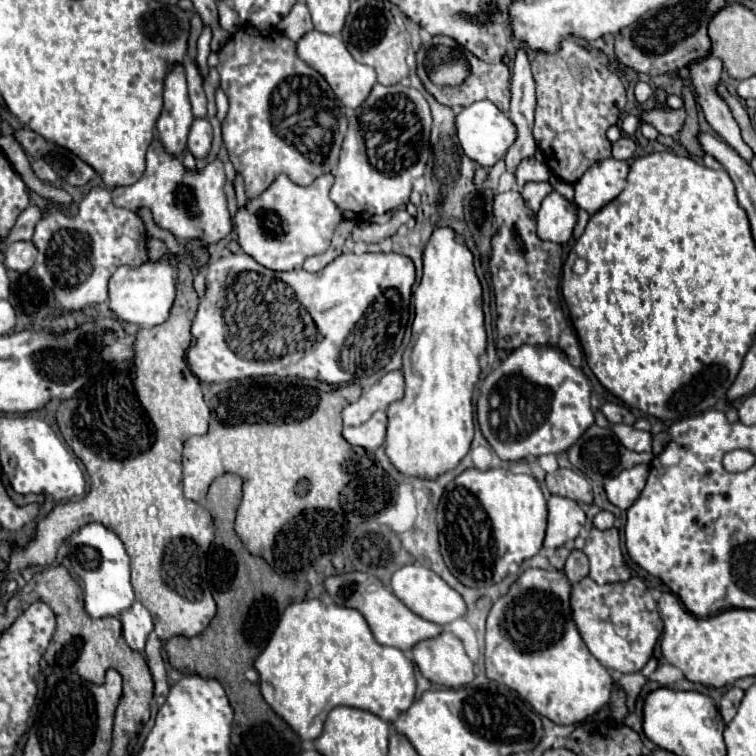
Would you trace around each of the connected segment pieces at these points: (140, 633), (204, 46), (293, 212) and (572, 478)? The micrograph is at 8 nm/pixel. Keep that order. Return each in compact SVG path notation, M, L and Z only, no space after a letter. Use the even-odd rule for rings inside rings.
M136 602L128 612L124 612L124 616L120 616L120 620L122 620L124 638L126 638L128 646L132 650L144 654L146 638L154 630L154 622L152 622L150 612L140 602Z
M204 28L202 36L198 40L198 66L204 76L208 74L208 64L206 64L208 54L210 54L210 32L208 32L208 28Z
M324 174L324 176L316 178L310 186L298 186L288 176L278 176L264 194L248 200L246 208L240 208L236 212L234 222L236 222L236 234L238 234L240 248L248 256L252 256L258 264L262 264L268 270L276 270L276 272L300 268L306 258L326 252L330 246L330 238L334 234L334 228L342 220L340 208L330 200L332 184L334 184L332 174Z
M560 468L558 474L548 474L546 476L546 486L552 494L570 498L574 502L592 504L592 500L594 500L590 482L584 476L576 474L574 470L568 470L568 468Z

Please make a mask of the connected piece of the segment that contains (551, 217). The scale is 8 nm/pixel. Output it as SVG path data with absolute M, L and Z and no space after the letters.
M552 190L542 200L542 208L536 214L538 236L542 240L564 244L572 238L576 220L578 220L578 208L570 200L566 200L562 194Z

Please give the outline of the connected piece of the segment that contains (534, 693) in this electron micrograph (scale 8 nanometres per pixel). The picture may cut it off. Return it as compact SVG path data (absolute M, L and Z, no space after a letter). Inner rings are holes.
M528 568L528 570L524 570L524 572L518 576L518 580L510 586L508 594L500 596L500 598L494 602L494 606L492 606L490 614L488 614L488 620L486 620L486 674L488 674L488 678L492 678L492 680L496 680L496 682L500 682L500 684L504 684L504 686L516 690L538 714L550 718L550 720L556 722L556 724L580 724L580 722L586 720L588 716L592 716L592 714L596 714L598 710L602 710L604 706L608 706L610 696L612 696L612 688L614 688L614 680L610 678L610 672L588 652L588 648L586 648L586 644L584 644L584 640L582 640L582 636L580 636L580 632L578 632L578 628L576 628L576 622L572 620L572 610L570 610L570 586L572 586L572 584L566 580L566 576L564 576L562 570Z

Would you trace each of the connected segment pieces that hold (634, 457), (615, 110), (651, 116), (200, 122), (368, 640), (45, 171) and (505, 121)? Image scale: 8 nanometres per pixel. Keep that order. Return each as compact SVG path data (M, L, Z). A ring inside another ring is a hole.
M596 424L590 426L590 428L584 432L584 436L580 436L580 440L568 450L568 460L572 462L572 466L578 468L578 470L584 472L590 480L596 480L596 482L604 482L606 478L618 476L622 470L632 468L632 466L636 466L636 464L650 464L652 458L654 458L652 454L638 454L638 452L632 452L632 450L624 448L612 430L600 428L600 426L596 426Z
M572 38L562 40L560 50L554 54L538 52L532 60L532 74L536 82L536 122L534 122L534 140L542 150L548 168L558 180L574 184L580 176L596 162L612 156L612 144L606 138L606 130L618 122L620 110L626 106L626 90L616 70L610 70L602 62L598 62L586 48L578 46Z
M654 108L640 114L640 120L652 124L662 136L676 136L682 130L686 112L674 108Z
M196 118L188 134L188 150L194 158L206 158L212 142L212 126L206 118Z
M316 598L294 602L284 610L268 646L256 658L254 666L260 674L260 690L264 700L292 726L294 732L298 732L302 740L316 740L328 712L336 706L368 710L386 722L394 722L404 710L410 708L416 694L414 664L402 650L378 644L358 610L326 604Z
M34 160L32 162L32 170L34 170L34 174L42 180L42 182L56 182L56 172L50 168L50 164L48 162L44 162L44 160Z
M488 100L476 102L456 114L456 132L464 154L482 166L494 166L500 158L504 158L504 154L516 140L516 126L512 124L512 120Z

